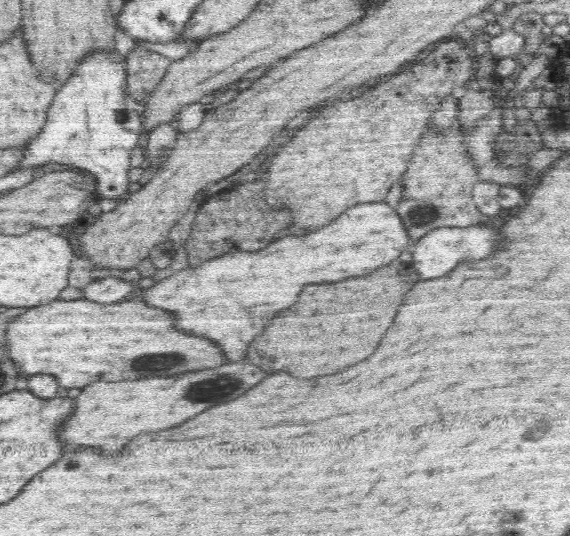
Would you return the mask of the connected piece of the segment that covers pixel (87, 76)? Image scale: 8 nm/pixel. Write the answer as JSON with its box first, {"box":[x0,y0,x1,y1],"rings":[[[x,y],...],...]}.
{"box":[16,51,144,201],"rings":[[[116,51],[111,57],[87,57],[77,73],[57,91],[55,103],[49,109],[45,127],[37,139],[26,145],[24,156],[16,169],[41,167],[51,163],[65,164],[89,171],[97,181],[97,191],[107,199],[123,201],[121,197],[129,191],[132,167],[129,164],[131,150],[144,140],[142,118],[135,110],[127,109],[125,97],[128,72],[123,67],[123,57]]]}

